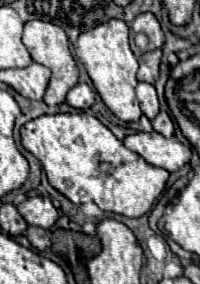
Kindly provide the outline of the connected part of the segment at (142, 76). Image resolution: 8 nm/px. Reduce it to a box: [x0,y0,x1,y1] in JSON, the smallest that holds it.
[138,51,162,83]

